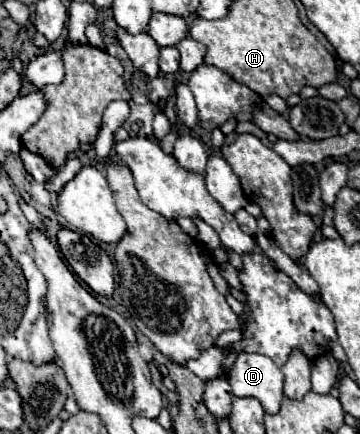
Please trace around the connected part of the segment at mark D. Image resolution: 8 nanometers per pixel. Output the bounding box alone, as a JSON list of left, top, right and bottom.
[227,353,283,415]

